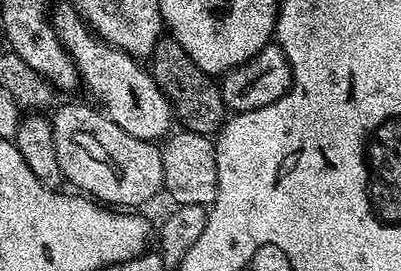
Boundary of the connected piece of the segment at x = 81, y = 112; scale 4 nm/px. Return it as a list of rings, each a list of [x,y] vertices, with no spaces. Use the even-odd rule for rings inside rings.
[[[68,102],[51,115],[54,152],[58,152],[65,183],[77,186],[72,188],[81,195],[112,208],[140,208],[143,202],[163,191],[161,147],[122,132],[114,120],[92,106]]]

